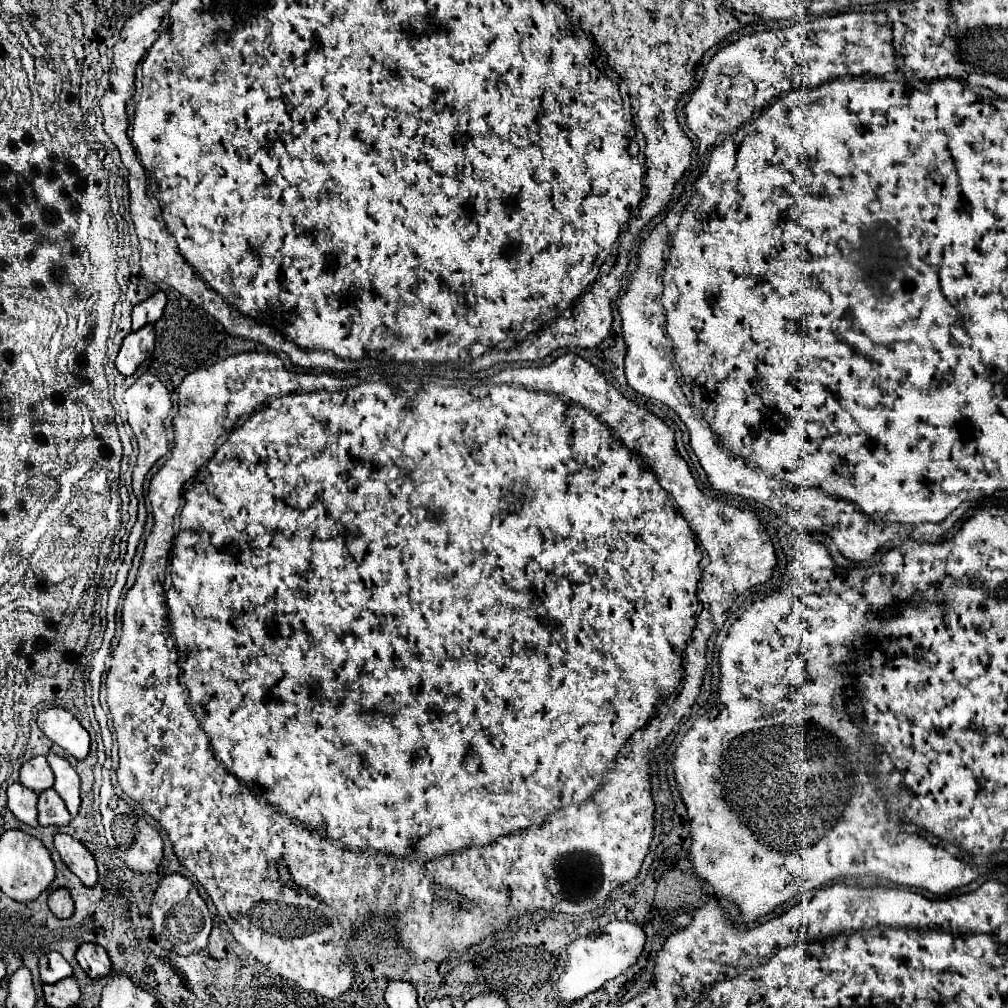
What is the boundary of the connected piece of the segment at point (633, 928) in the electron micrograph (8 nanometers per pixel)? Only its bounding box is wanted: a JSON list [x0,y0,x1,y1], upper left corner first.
[558,920,646,1006]

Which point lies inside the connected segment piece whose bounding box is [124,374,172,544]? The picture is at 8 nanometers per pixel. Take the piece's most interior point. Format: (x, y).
(147, 400)

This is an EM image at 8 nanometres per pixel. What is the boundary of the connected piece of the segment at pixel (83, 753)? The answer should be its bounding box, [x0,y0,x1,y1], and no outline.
[38,708,90,760]

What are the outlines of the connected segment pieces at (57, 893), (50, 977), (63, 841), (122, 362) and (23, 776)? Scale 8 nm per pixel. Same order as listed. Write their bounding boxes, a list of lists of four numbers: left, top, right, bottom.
[[48,888,74,918],[38,952,72,984],[54,834,98,886],[116,324,154,376],[20,756,54,792]]

